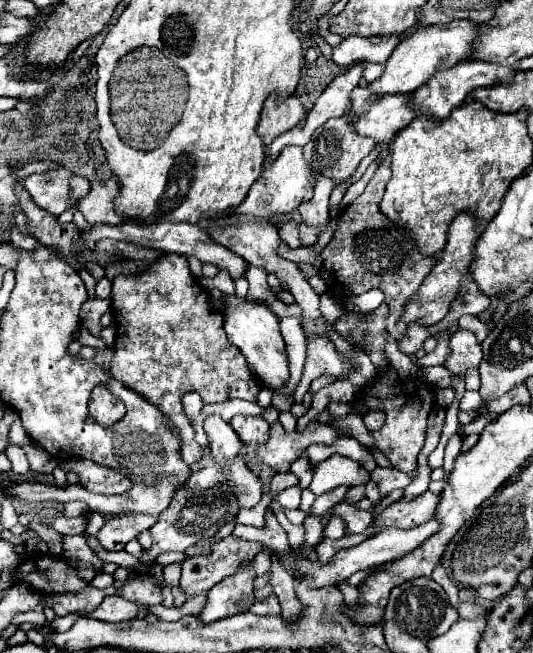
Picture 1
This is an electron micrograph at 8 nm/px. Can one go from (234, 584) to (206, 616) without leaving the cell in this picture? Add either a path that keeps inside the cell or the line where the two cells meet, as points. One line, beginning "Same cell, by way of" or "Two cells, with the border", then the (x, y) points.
Same cell, by way of (218, 600)

